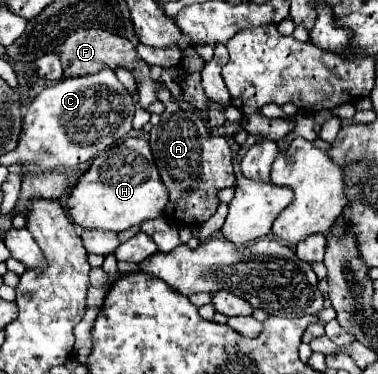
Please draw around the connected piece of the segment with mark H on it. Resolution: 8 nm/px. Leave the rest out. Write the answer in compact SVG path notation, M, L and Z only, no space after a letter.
M129 137L111 149L99 153L91 167L79 177L69 191L67 209L75 225L99 231L125 231L145 219L163 215L167 205L167 189L159 181L149 143L141 137Z

